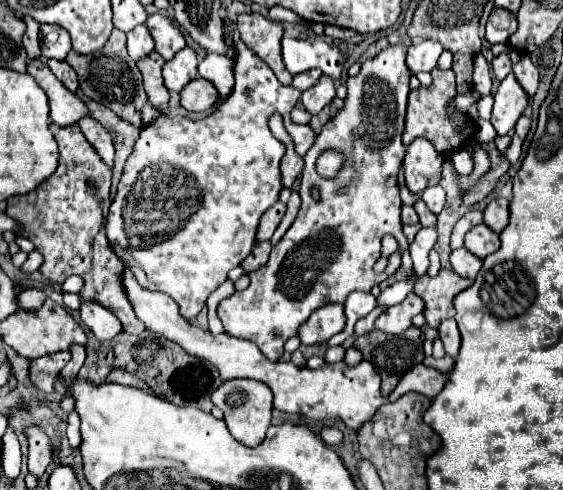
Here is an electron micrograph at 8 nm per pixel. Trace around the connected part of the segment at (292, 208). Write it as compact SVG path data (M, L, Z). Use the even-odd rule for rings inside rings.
M295 184L295 186L293 186L293 194L291 194L291 198L289 198L289 202L287 202L287 212L285 212L281 224L277 226L277 230L275 230L273 238L271 238L271 244L273 244L273 246L283 238L283 234L285 234L285 232L289 230L289 226L293 224L293 220L295 220L295 216L297 216L297 212L299 212L299 206L301 206L301 196L299 196L297 184Z

